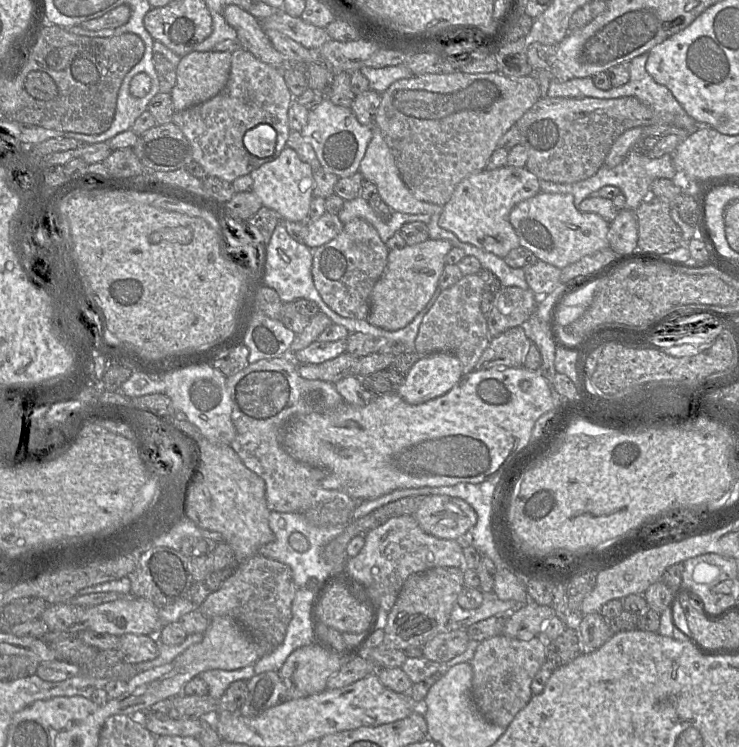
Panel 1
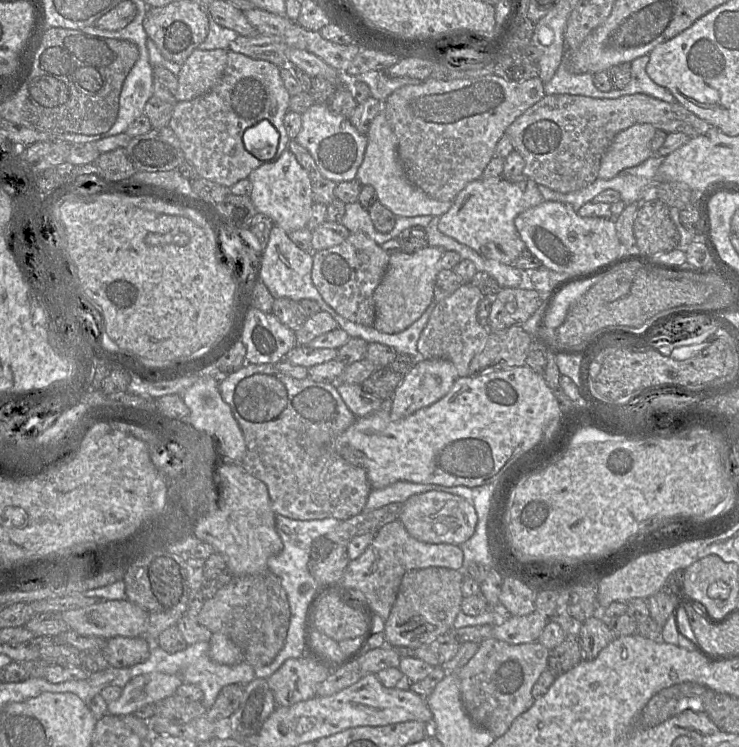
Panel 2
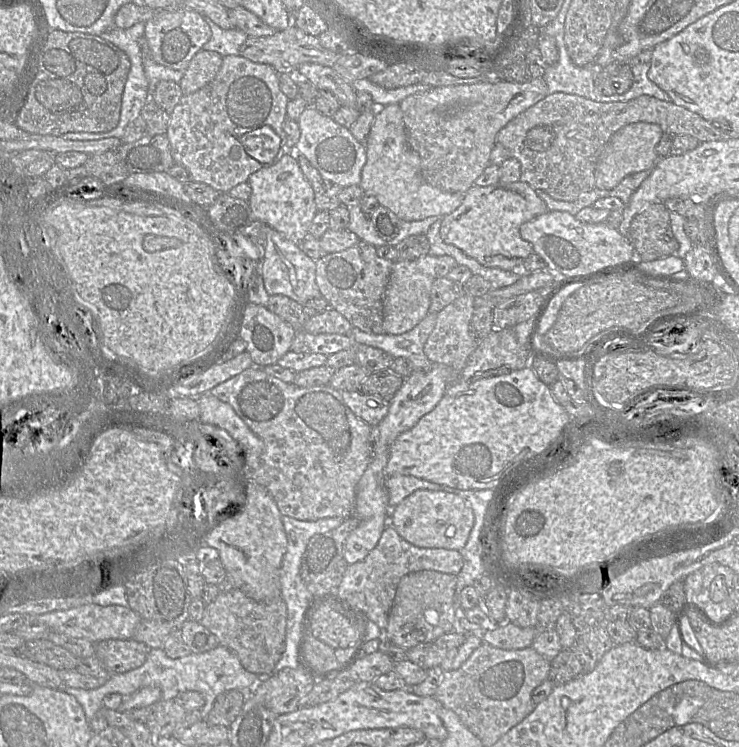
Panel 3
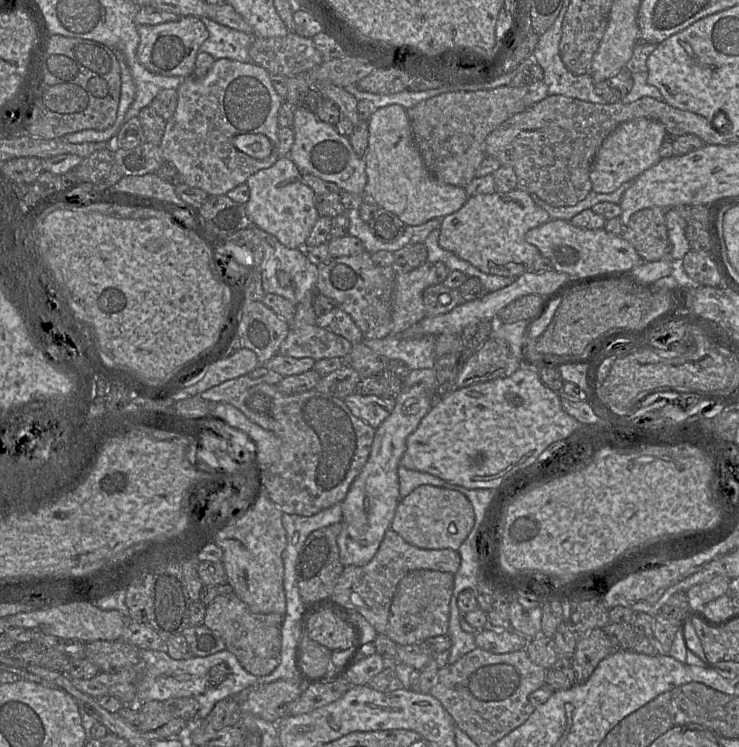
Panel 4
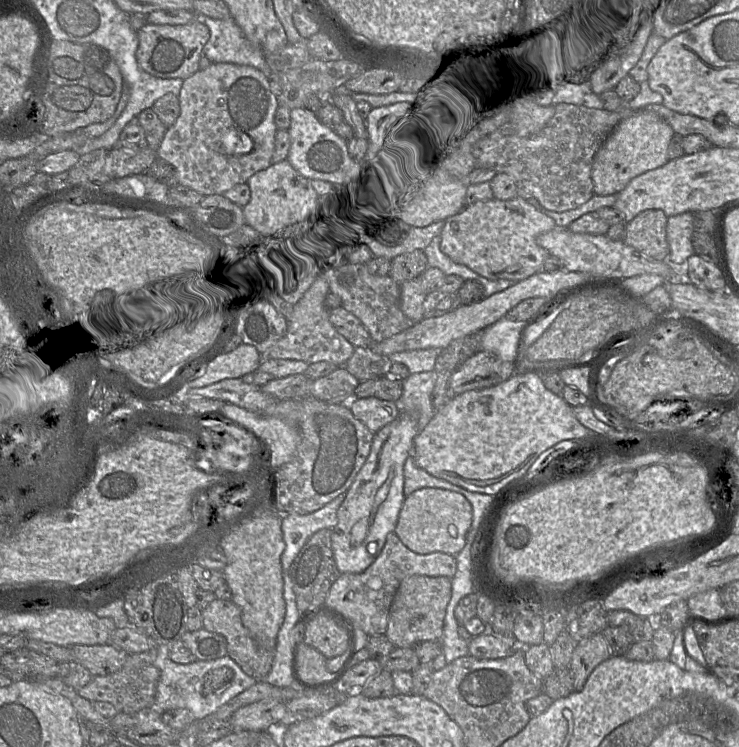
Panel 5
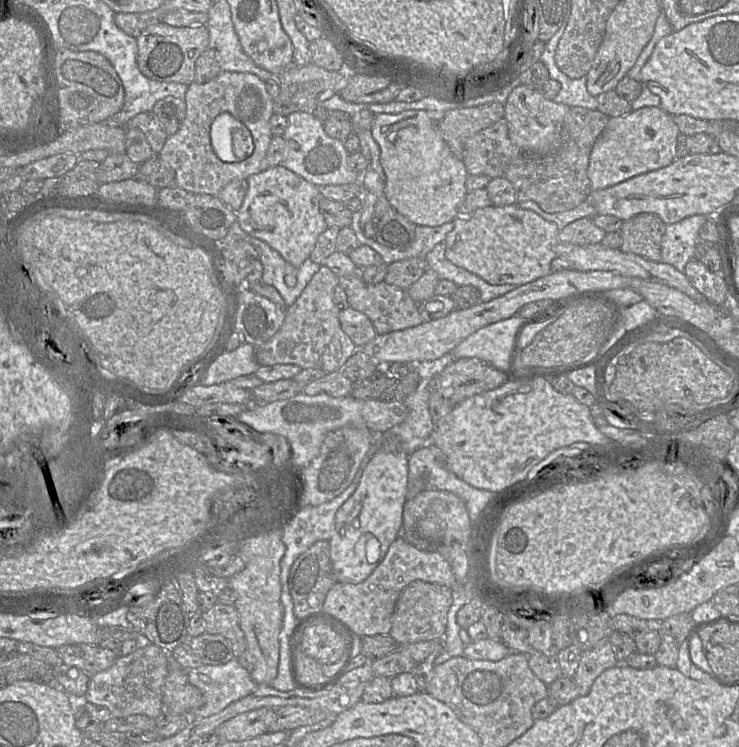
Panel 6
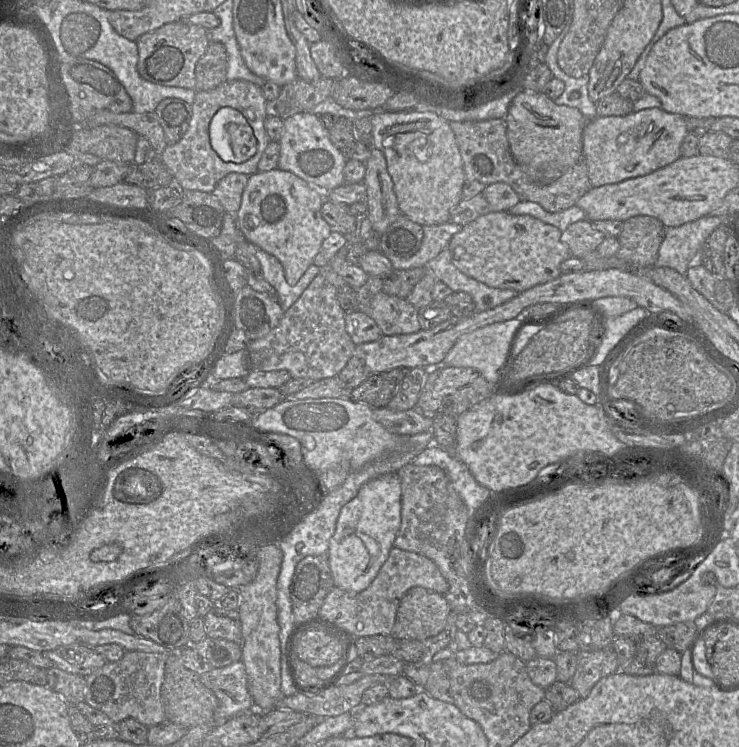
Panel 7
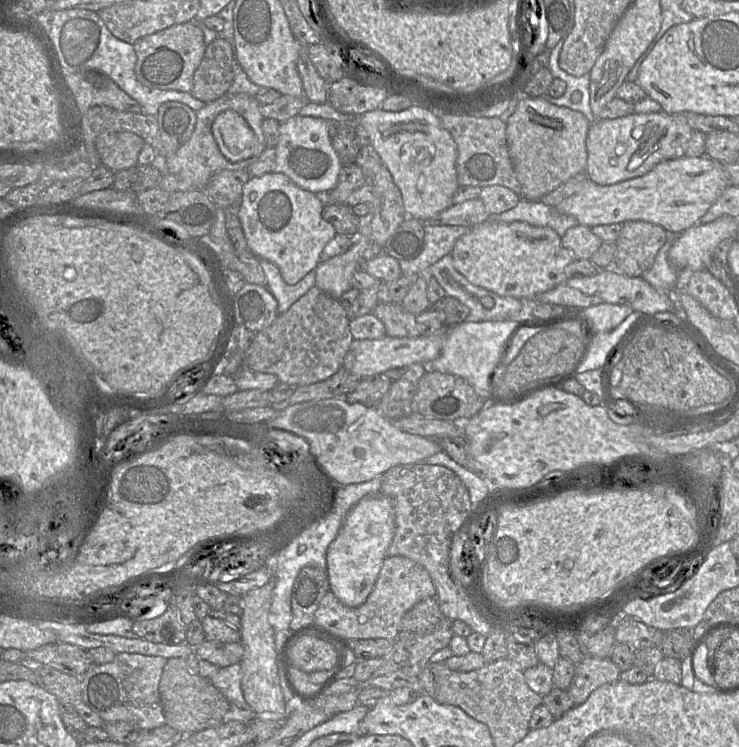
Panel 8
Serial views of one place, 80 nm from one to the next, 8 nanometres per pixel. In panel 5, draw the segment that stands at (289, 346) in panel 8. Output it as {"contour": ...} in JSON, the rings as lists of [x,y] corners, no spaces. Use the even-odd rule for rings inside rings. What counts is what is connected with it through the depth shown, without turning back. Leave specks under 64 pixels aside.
{"contour":[[[321,268],[321,275],[319,277],[317,277],[310,284],[310,286],[304,292],[304,294],[302,295],[300,300],[294,305],[293,312],[291,313],[290,317],[286,317],[287,318],[287,331],[286,331],[285,335],[280,340],[278,340],[273,346],[271,346],[267,351],[265,351],[265,353],[261,354],[262,355],[262,361],[263,361],[263,358],[292,359],[292,360],[304,361],[304,362],[308,363],[309,365],[316,363],[316,362],[324,361],[324,362],[332,363],[332,364],[336,365],[337,367],[345,367],[346,362],[353,355],[355,347],[344,336],[339,334],[337,332],[337,330],[335,329],[335,327],[330,322],[330,320],[329,320],[329,313],[330,312],[324,306],[324,300],[325,300],[325,297],[328,293],[329,293],[329,290],[326,286],[324,279],[322,278],[322,268]]]}

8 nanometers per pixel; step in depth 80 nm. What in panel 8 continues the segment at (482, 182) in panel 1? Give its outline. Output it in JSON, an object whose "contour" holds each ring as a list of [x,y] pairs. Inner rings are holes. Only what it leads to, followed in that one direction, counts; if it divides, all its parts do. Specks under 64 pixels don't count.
{"contour":[[[490,217],[487,221],[468,227],[470,230],[457,239],[451,255],[454,268],[471,284],[485,288],[500,296],[532,300],[538,294],[553,289],[566,279],[565,268],[575,258],[561,244],[561,237],[551,228],[536,227],[525,222],[506,223]]]}

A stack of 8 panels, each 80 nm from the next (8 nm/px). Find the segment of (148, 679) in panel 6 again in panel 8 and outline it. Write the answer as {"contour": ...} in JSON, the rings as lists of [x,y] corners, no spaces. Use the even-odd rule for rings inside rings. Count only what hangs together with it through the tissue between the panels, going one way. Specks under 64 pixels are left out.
{"contour":[[[138,653],[116,654],[114,660],[106,664],[93,664],[81,676],[82,701],[97,712],[105,723],[126,721],[141,730],[150,730],[166,724],[159,685],[167,659],[159,656],[146,656]]]}

